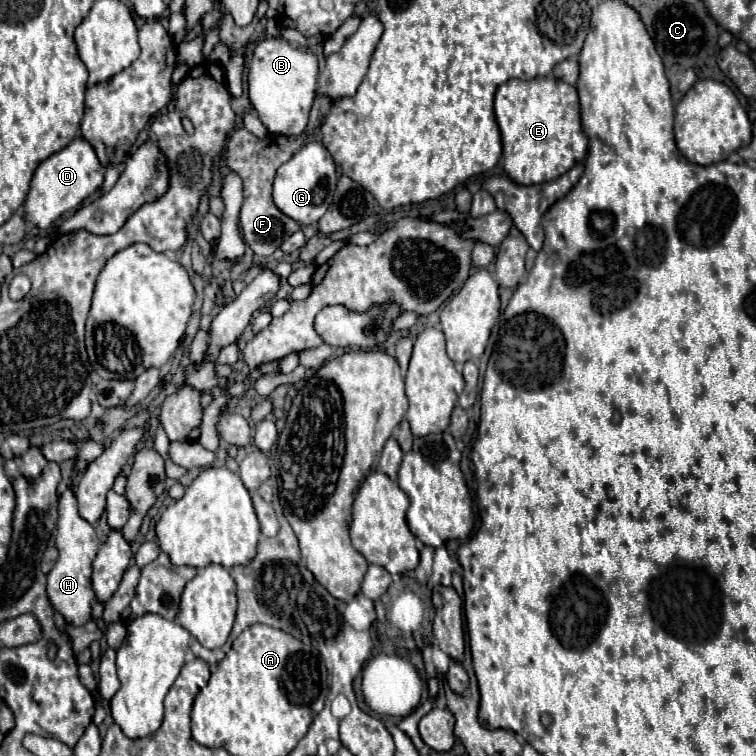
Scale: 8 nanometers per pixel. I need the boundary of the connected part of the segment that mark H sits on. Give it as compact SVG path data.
M68 486L58 500L58 526L56 526L56 548L58 548L58 560L48 574L48 598L50 604L62 612L68 624L72 626L84 626L90 620L90 604L94 600L94 590L90 584L92 576L92 560L96 558L96 552L100 548L100 538L94 530L94 526L78 514L78 504L74 496L74 486Z

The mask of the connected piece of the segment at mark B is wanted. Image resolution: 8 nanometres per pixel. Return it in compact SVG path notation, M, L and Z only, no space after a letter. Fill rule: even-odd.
M264 38L256 44L248 68L248 98L270 134L298 136L308 124L308 114L316 96L318 56L306 52L286 38Z

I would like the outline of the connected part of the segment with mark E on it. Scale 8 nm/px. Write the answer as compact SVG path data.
M554 76L534 80L508 80L498 86L494 114L502 136L504 170L514 184L542 184L566 174L574 164L586 160L588 136L580 122L580 102L574 86Z

